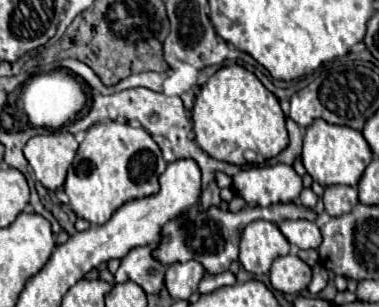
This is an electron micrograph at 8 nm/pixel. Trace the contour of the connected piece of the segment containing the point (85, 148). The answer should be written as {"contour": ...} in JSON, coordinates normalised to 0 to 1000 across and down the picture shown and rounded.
{"contour":[[[298,391],[245,404],[230,423],[224,456],[208,469],[198,521],[182,547],[182,567],[172,586],[172,632],[182,638],[182,671],[208,710],[224,710],[240,730],[277,730],[298,704],[298,691],[330,658],[409,632],[420,619],[420,573],[435,547],[441,547],[441,528],[430,521],[420,476],[409,469],[409,456],[383,417],[356,417],[346,404],[319,404]]]}

